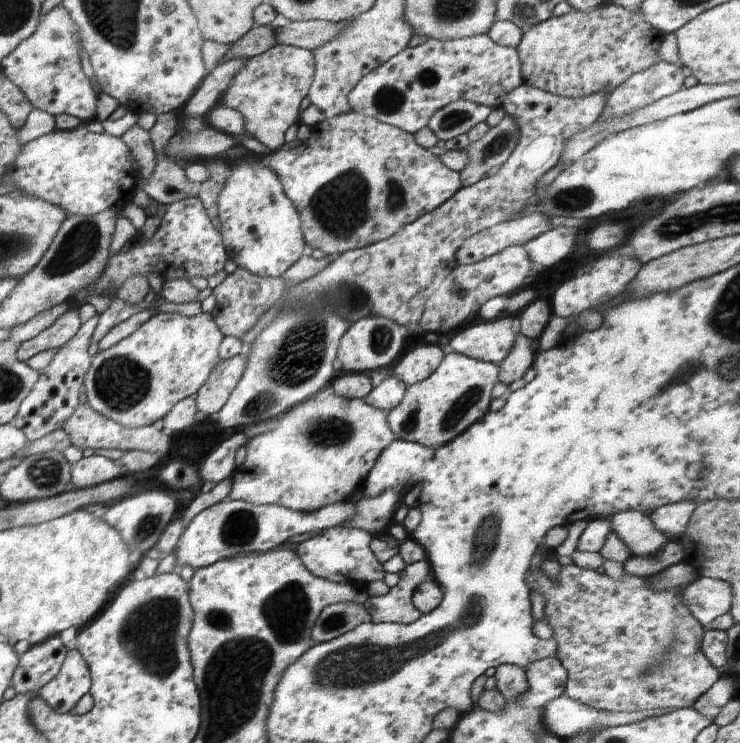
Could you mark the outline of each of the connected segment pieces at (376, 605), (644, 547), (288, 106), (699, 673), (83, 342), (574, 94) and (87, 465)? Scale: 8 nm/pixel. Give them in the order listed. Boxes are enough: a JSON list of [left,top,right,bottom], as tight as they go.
[[369,559,430,625],[610,511,670,556],[221,44,316,150],[526,564,722,713],[9,314,98,446],[517,3,664,98],[71,456,125,489]]

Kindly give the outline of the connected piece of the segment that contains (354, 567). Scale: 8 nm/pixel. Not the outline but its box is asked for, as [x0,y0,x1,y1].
[294,530,385,585]

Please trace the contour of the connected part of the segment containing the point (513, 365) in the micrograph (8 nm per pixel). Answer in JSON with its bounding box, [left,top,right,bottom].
[498,331,536,386]

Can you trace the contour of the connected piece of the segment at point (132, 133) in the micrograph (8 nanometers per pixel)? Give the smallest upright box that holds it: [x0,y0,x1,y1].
[120,124,156,180]

